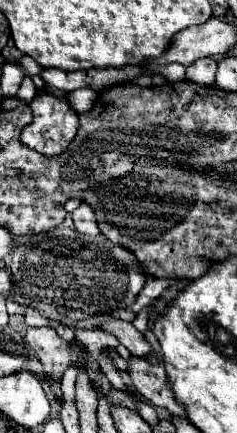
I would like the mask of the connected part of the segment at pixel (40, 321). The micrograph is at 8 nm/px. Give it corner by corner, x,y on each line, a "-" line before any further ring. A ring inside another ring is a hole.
29,310
25,314
25,323
31,327
46,327
49,326
49,318
41,315
37,311

